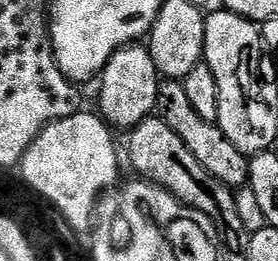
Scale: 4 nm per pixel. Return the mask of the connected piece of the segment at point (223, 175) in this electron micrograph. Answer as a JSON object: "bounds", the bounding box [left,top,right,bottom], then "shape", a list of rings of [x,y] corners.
{"bounds":[154,80,249,192],"shape":[[[164,80],[159,83],[154,114],[162,120],[162,124],[166,124],[166,128],[170,128],[170,132],[174,132],[174,136],[178,136],[178,140],[182,140],[186,148],[190,148],[194,160],[198,160],[198,164],[202,164],[202,168],[206,168],[206,172],[210,172],[214,180],[228,186],[233,192],[240,192],[240,189],[248,186],[249,155],[243,154],[241,150],[234,148],[234,144],[230,144],[230,140],[226,140],[219,124],[202,120],[202,116],[198,116],[198,111],[186,97],[183,81]]]}

